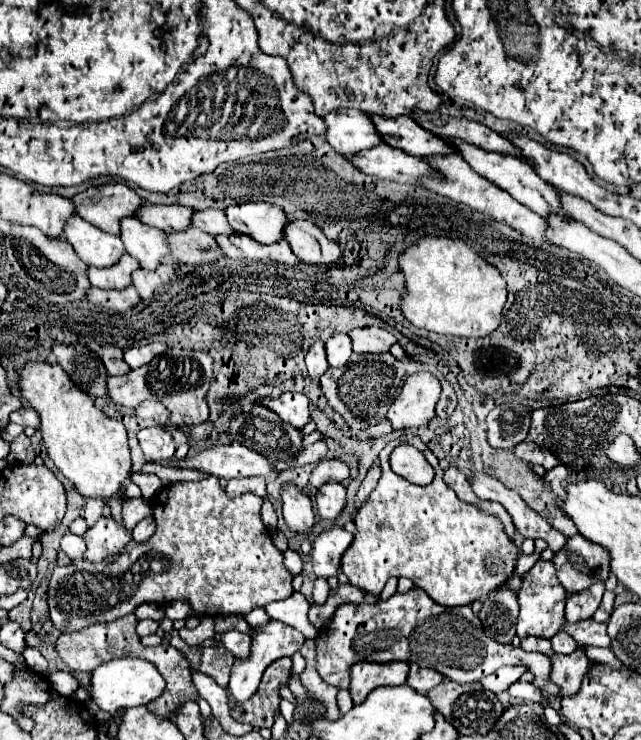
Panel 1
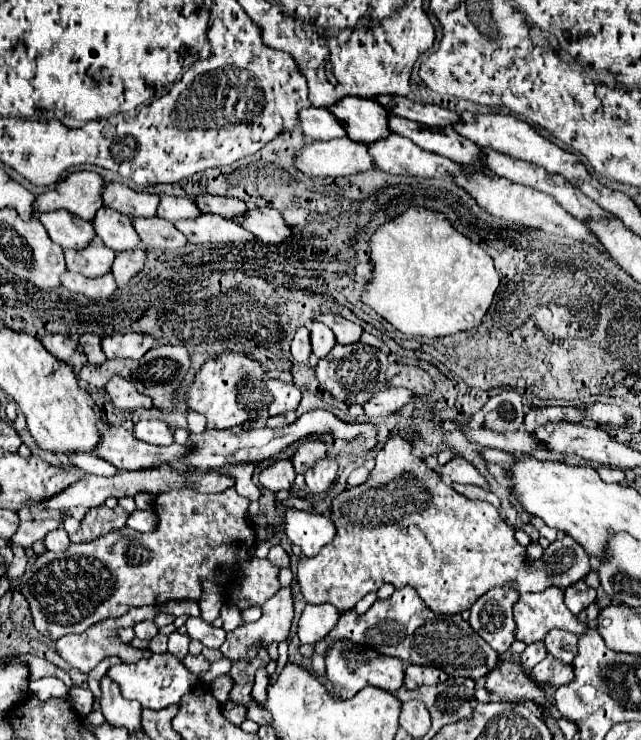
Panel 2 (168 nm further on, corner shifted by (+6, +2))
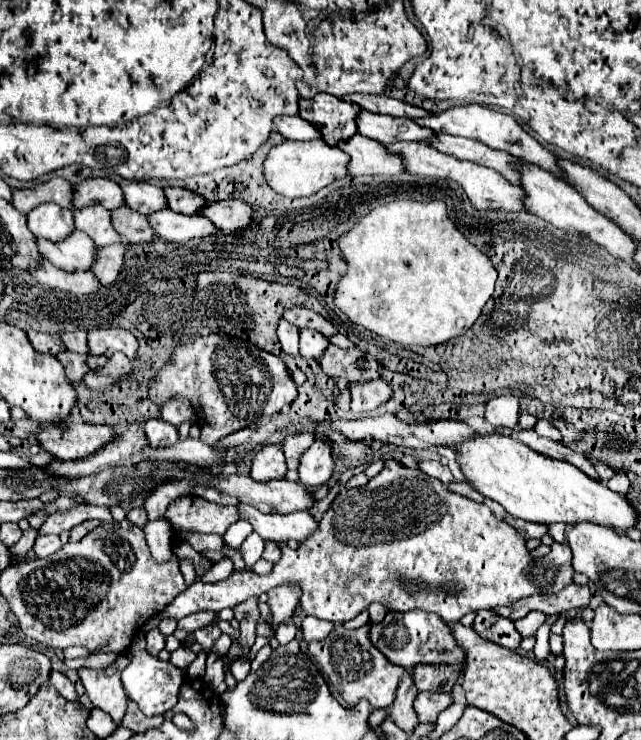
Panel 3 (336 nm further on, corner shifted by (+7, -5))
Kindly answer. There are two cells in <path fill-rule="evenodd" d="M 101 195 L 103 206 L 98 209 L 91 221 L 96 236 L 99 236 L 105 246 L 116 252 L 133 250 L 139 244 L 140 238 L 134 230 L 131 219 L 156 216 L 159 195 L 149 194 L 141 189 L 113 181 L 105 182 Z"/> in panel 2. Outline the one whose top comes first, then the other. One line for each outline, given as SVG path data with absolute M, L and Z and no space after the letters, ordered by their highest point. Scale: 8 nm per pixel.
M105 182L101 190L102 203L110 209L126 214L129 218L154 217L158 209L159 195L120 182Z
M106 205L101 206L91 221L96 236L116 252L131 251L140 242L131 218Z

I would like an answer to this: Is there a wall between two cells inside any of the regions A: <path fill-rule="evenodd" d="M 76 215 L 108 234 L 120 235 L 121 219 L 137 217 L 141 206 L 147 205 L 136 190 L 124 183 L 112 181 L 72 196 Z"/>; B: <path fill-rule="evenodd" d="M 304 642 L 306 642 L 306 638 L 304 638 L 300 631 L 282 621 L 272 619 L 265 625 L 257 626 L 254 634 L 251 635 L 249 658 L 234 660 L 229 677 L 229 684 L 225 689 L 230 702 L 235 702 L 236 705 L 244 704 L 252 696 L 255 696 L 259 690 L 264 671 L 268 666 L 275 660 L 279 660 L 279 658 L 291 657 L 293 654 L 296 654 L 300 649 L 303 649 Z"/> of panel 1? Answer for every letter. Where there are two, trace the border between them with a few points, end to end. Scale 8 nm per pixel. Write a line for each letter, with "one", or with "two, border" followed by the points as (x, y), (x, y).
A: one
B: one

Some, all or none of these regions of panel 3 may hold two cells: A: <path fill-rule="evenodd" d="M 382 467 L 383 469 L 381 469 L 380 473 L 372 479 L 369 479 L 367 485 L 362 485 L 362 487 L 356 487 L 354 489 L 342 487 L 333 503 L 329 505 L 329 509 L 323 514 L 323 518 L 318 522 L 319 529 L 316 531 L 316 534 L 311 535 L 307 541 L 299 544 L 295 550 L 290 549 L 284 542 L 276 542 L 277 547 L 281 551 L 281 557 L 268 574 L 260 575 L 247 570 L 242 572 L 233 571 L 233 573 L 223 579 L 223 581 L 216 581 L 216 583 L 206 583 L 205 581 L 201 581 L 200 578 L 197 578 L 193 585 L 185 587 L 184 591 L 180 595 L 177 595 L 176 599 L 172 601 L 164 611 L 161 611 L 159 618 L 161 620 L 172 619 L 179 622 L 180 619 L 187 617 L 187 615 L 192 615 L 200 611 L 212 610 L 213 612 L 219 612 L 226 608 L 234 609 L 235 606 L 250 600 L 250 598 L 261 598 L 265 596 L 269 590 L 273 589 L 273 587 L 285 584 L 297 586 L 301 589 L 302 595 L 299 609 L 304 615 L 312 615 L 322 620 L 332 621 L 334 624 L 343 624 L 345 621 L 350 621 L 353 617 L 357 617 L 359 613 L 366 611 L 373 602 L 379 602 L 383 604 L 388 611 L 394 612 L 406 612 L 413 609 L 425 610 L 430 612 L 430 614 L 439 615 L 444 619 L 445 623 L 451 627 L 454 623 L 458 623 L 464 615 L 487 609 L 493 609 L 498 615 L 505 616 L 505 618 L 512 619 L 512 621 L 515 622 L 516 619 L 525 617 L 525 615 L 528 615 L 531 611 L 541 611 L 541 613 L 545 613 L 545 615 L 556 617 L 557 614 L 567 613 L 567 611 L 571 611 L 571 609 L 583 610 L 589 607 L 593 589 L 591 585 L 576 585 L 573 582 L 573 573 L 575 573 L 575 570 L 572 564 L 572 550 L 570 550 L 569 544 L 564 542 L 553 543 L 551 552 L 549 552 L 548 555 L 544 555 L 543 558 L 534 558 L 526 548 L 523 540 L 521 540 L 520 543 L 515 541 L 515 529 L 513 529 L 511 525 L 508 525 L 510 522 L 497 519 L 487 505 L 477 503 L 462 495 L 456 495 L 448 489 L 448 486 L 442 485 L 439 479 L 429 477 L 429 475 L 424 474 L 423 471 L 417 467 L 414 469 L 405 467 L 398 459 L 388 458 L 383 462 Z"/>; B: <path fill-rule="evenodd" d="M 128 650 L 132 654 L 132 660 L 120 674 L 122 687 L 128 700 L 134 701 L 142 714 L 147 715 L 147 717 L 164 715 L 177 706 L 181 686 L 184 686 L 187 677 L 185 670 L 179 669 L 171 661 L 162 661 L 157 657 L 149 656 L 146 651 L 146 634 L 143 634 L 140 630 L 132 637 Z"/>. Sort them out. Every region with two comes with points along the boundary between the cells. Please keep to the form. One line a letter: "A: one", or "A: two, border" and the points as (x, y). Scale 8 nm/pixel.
A: two, border (573, 583), (570, 582), (554, 593), (535, 593), (519, 598), (511, 604), (492, 608)
B: one

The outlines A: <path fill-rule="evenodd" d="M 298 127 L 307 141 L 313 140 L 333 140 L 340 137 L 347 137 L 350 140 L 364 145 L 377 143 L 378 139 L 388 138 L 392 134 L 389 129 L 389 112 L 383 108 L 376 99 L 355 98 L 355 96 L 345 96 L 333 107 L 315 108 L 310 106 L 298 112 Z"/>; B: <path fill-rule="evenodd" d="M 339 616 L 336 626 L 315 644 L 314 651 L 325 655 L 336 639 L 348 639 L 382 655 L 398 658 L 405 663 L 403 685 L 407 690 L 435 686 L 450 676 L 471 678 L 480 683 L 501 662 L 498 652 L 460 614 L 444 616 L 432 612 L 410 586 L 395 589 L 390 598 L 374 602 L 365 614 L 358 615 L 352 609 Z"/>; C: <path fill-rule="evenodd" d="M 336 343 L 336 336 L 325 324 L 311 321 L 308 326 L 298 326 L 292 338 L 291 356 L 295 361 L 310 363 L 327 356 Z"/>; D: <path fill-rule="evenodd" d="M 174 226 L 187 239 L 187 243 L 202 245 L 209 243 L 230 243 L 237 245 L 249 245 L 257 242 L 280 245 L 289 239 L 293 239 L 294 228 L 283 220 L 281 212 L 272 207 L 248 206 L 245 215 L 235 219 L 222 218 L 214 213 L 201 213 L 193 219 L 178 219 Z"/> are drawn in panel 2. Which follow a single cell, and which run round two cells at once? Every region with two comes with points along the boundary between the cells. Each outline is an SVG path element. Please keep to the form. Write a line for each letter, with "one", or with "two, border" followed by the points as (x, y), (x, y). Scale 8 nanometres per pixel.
A: two, border (327, 108), (342, 124), (346, 136)
B: two, border (405, 665), (407, 663), (415, 663), (423, 666), (435, 666), (439, 667), (449, 676)
C: two, border (308, 326), (310, 343), (312, 359)
D: two, border (232, 221), (235, 221), (249, 231), (258, 241)

